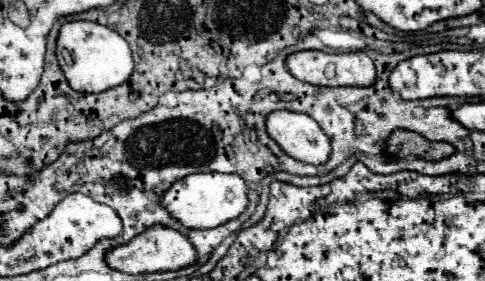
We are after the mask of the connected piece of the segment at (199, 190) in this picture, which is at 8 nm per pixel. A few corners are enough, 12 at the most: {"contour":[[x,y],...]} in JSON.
{"contour":[[238,175],[178,179],[162,207],[186,229],[238,217],[248,185]]}

